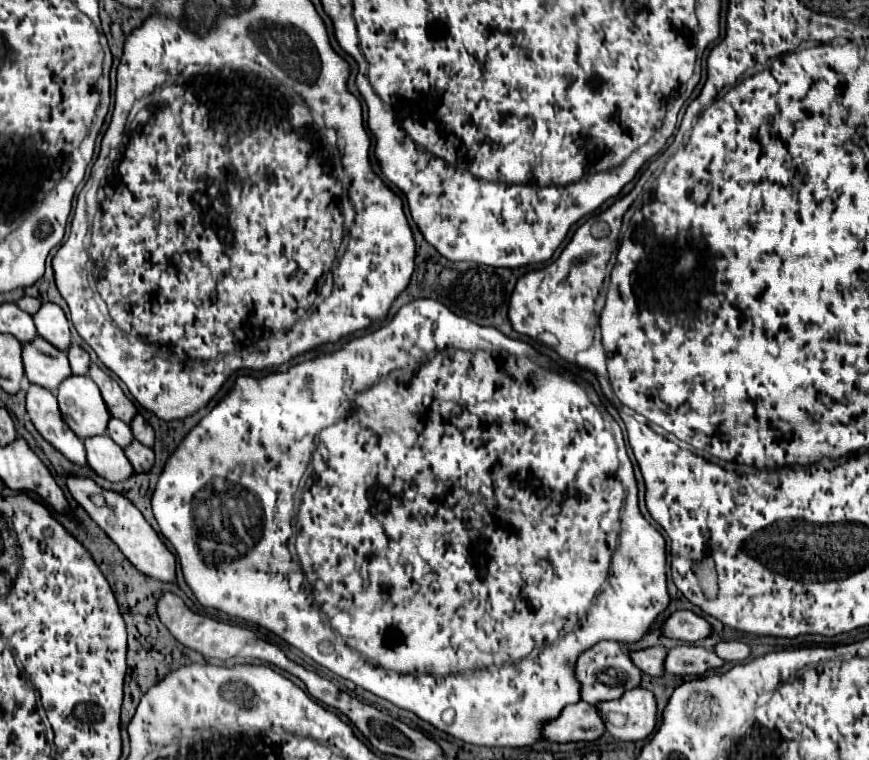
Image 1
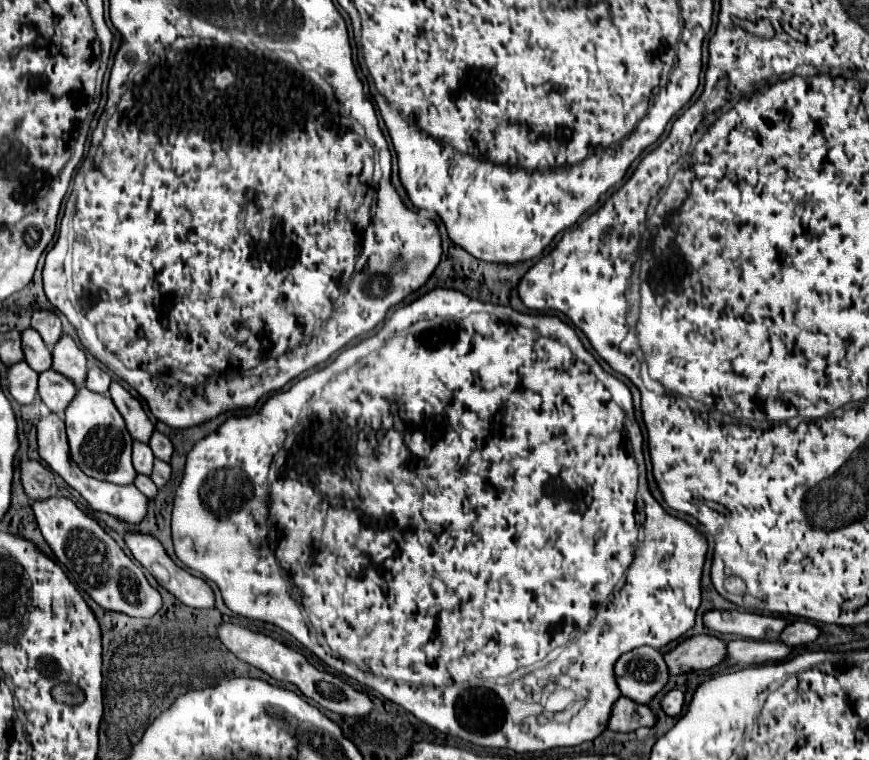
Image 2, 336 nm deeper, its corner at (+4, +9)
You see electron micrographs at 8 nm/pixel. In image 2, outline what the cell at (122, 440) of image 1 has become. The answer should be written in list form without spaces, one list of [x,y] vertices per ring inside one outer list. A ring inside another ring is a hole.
[[[134,441],[132,461],[134,461],[134,467],[136,467],[138,473],[150,477],[150,473],[152,473],[152,465],[154,465],[154,453],[152,453],[152,449],[150,449],[146,443]]]

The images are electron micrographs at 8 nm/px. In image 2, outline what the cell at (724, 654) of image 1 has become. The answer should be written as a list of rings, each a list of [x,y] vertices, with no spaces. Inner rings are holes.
[[[794,621],[792,625],[788,625],[782,633],[780,633],[780,641],[788,643],[790,647],[802,645],[802,643],[810,643],[816,641],[820,635],[820,627],[816,627],[810,621]]]

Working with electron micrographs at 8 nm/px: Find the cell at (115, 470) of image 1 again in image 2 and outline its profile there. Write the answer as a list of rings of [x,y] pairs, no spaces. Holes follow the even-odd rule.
[[[138,475],[136,481],[134,481],[134,485],[136,485],[136,487],[138,487],[146,497],[156,497],[156,493],[158,493],[158,487],[150,481],[150,477]]]

